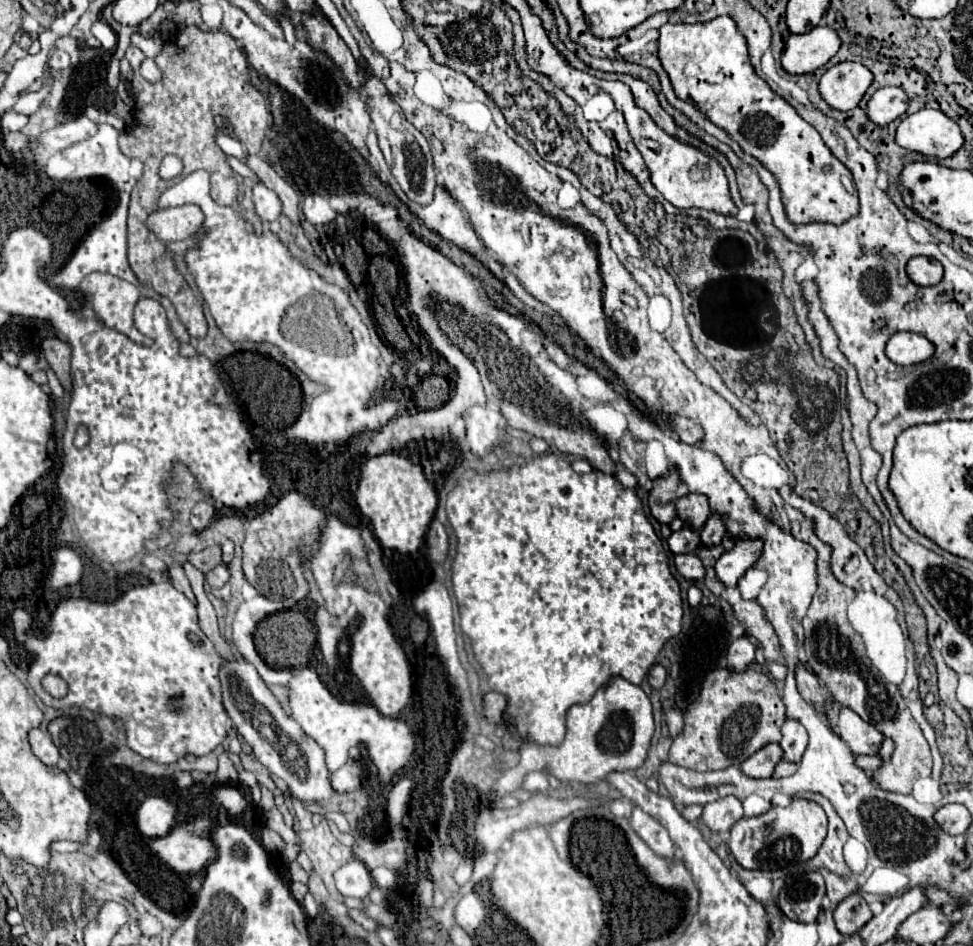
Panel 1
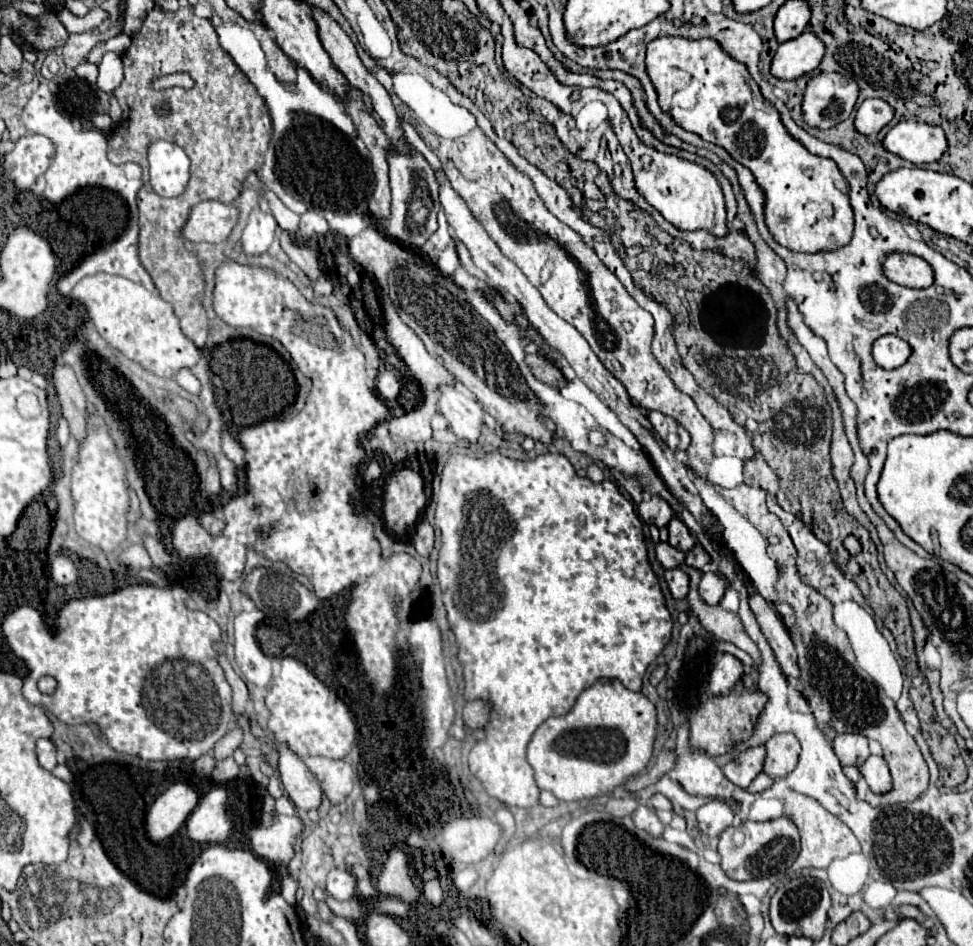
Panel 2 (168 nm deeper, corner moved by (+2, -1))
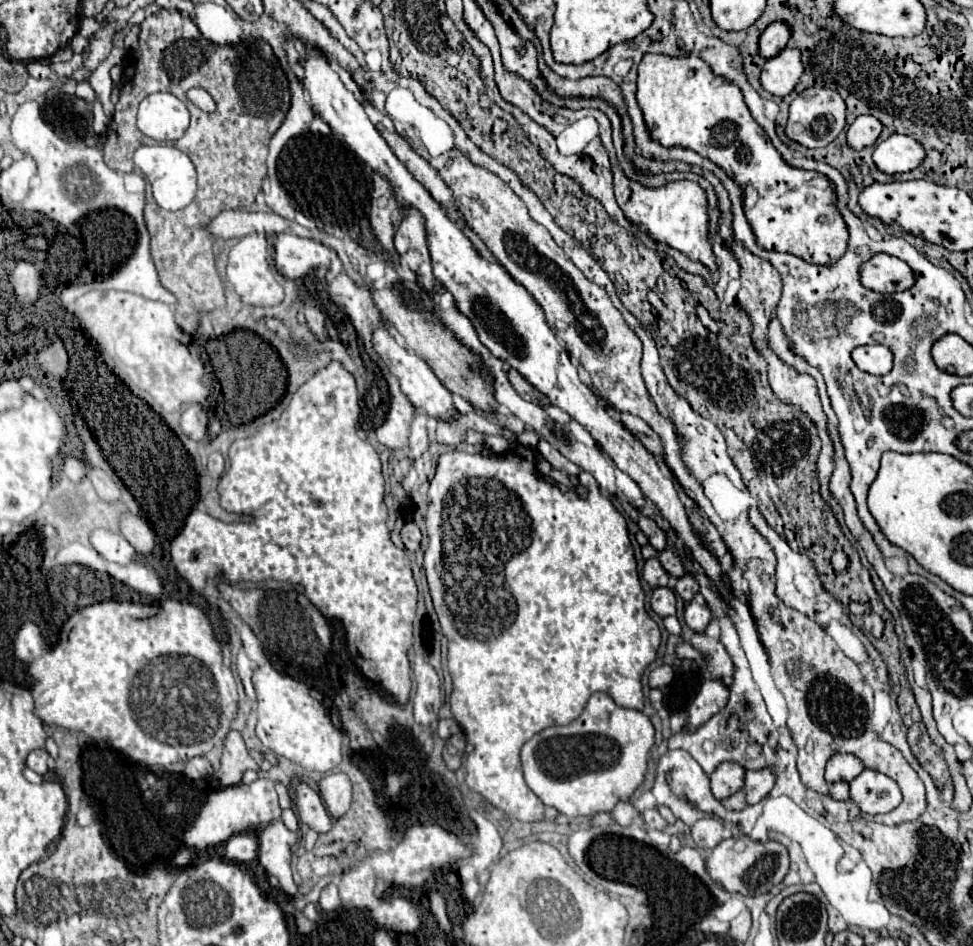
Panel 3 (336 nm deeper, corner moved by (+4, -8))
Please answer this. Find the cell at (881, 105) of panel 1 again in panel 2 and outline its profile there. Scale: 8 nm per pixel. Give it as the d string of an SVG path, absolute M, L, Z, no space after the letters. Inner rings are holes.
M866 98L856 112L854 126L860 134L878 134L894 118L894 108L882 98Z

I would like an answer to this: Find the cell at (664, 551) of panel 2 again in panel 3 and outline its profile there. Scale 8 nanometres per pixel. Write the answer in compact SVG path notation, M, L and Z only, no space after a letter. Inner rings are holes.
M650 557L650 559L644 563L642 577L644 577L644 581L646 581L652 589L656 589L656 587L666 587L666 583L668 583L668 579L670 579L670 575L662 569L662 565L660 565L660 561L658 561L656 557Z

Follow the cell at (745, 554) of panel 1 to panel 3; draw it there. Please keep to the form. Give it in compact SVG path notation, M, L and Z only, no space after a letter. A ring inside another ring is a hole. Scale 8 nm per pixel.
M690 601L690 605L686 605L686 611L684 611L684 621L686 625L694 631L694 633L704 633L704 629L708 627L710 623L710 611L706 609L704 603L696 603L696 601Z

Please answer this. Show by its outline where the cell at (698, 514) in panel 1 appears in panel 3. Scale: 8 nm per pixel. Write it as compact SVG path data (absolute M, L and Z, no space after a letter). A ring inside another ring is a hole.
M664 549L664 551L658 555L658 559L660 559L660 563L662 563L662 567L666 569L668 575L672 575L672 577L676 577L676 579L680 579L680 577L684 575L684 565L682 565L680 557L674 555L674 551Z

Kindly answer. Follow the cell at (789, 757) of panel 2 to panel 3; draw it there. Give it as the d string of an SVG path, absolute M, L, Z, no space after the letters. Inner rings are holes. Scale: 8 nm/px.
M760 769L760 771L746 771L744 775L744 795L746 795L746 805L754 805L762 801L770 789L774 787L774 771L772 769Z

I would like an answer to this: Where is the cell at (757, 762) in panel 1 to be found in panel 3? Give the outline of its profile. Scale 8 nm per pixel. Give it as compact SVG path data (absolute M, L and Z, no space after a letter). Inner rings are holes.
M728 761L718 765L714 769L714 773L710 775L710 787L712 787L712 795L716 799L726 799L730 795L734 795L738 789L742 789L742 777L744 777L744 769L740 765L730 765Z

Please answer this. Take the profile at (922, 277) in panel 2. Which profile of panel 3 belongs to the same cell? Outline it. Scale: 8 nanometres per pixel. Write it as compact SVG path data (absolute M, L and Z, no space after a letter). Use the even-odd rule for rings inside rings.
M878 253L862 265L860 283L878 293L898 293L914 285L914 273L904 261L898 261L898 257Z

